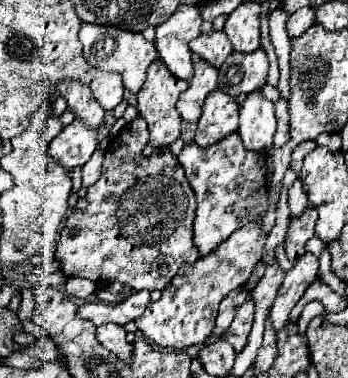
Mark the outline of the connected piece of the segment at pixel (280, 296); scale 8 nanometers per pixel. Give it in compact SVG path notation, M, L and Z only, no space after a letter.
M307 252L303 258L295 262L293 270L287 272L271 308L271 322L275 330L281 330L281 326L285 326L293 306L299 302L305 290L317 280L317 270L319 270L319 258Z

